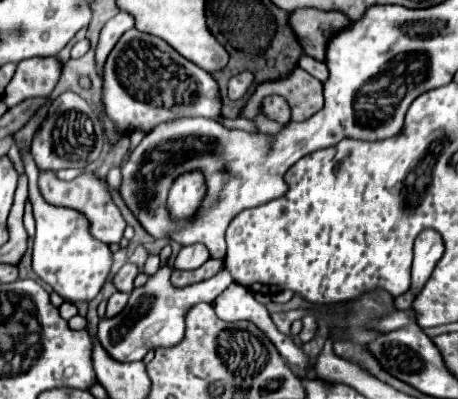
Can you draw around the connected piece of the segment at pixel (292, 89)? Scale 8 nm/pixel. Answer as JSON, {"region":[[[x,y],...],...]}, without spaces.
{"region":[[[294,68],[290,78],[260,84],[256,88],[256,92],[250,96],[246,108],[242,110],[242,116],[244,118],[256,118],[260,108],[262,108],[262,100],[266,96],[278,94],[288,102],[288,106],[292,110],[290,120],[292,122],[304,122],[324,106],[324,94],[322,92],[324,92],[324,86],[320,80],[312,78],[302,68]]]}

